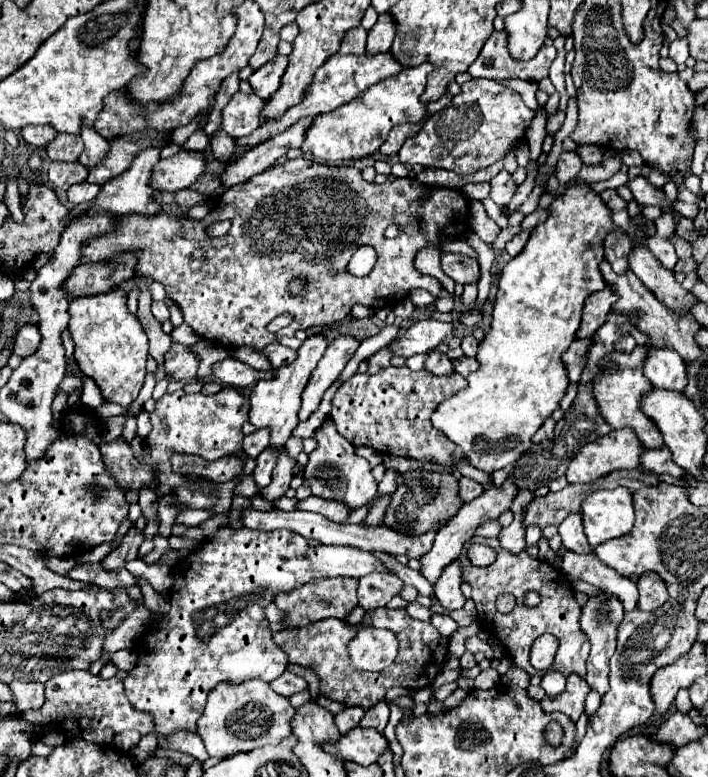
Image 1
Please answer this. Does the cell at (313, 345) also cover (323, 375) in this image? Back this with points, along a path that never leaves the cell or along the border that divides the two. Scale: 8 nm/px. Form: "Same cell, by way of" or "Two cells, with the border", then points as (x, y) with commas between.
Two cells, with the border (300, 422), (298, 412), (301, 408), (302, 392), (305, 390), (314, 368), (317, 368), (319, 361), (321, 361), (325, 351), (329, 348), (330, 342)

